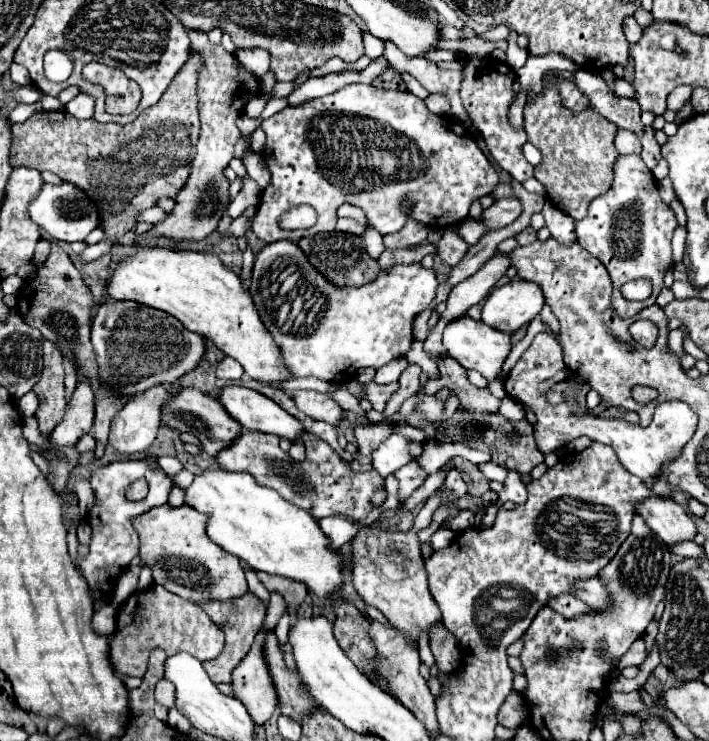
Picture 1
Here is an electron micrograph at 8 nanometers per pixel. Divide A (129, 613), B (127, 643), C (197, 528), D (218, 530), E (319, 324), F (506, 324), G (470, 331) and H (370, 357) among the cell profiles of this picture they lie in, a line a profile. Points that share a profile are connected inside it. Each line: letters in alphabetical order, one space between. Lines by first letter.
A B
C
D
E H
F
G

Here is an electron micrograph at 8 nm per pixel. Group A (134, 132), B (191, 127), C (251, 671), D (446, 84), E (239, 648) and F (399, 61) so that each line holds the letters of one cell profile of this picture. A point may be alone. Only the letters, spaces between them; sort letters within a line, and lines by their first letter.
A B
C
D F
E

